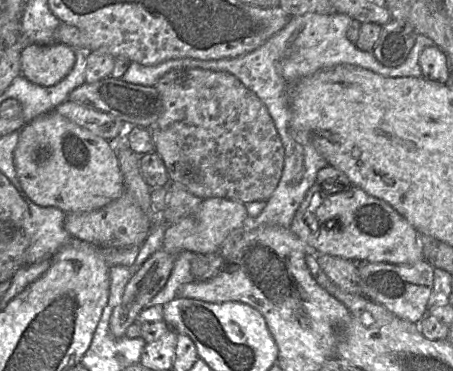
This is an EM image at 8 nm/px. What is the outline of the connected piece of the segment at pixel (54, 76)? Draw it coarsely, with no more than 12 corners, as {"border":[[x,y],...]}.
{"border":[[31,44],[21,75],[51,87],[73,69],[64,44]]}

